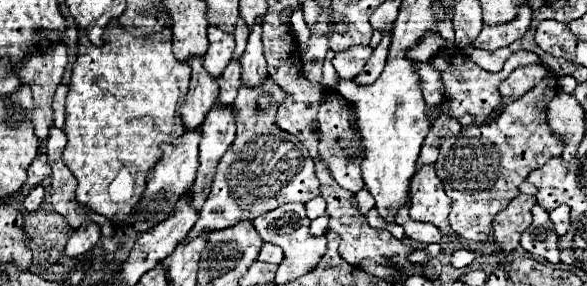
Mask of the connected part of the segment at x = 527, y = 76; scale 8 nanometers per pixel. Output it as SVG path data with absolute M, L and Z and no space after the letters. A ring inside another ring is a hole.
M526 65L526 67L518 67L510 73L510 77L500 85L500 93L504 97L522 97L524 93L528 93L534 85L538 85L542 81L542 77L546 77L548 71L542 65Z

